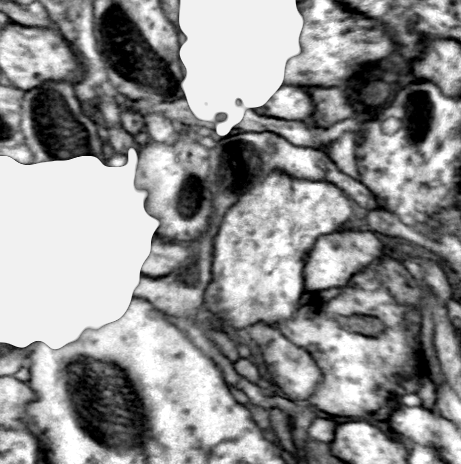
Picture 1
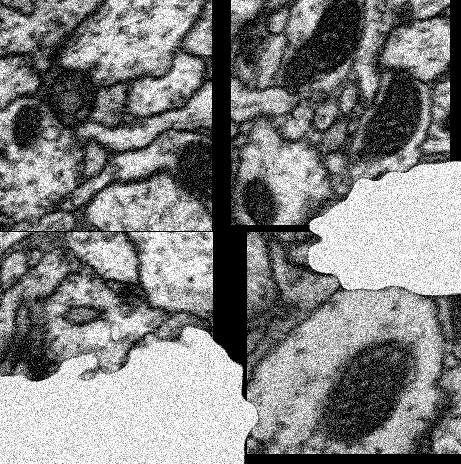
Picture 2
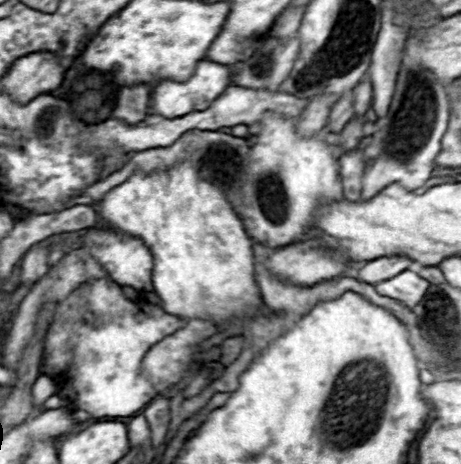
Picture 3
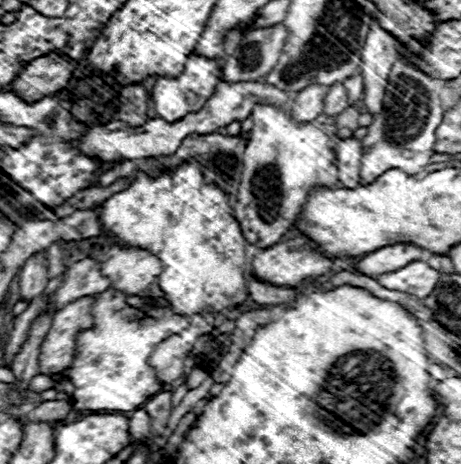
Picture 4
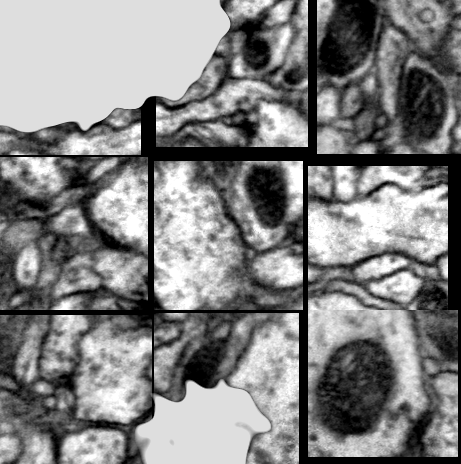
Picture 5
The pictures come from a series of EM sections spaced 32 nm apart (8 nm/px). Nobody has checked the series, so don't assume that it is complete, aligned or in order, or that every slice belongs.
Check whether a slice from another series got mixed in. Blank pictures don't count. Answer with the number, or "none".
none

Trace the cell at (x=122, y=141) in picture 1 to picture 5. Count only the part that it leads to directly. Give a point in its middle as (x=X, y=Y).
(x=365, y=122)

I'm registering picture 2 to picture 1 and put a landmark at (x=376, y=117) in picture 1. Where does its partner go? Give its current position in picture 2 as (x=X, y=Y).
(x=66, y=124)

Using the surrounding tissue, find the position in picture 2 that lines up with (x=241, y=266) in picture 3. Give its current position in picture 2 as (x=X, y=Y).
(x=257, y=263)

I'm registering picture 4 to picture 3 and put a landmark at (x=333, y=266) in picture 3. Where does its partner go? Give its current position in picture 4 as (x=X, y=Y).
(x=325, y=261)

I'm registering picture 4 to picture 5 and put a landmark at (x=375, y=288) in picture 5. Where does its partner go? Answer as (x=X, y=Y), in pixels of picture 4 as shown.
(x=388, y=280)

